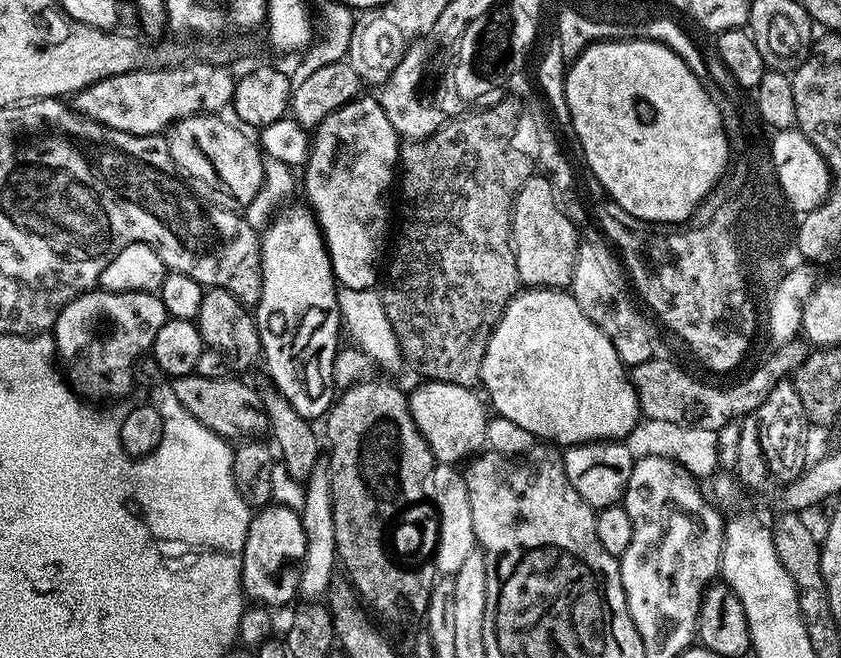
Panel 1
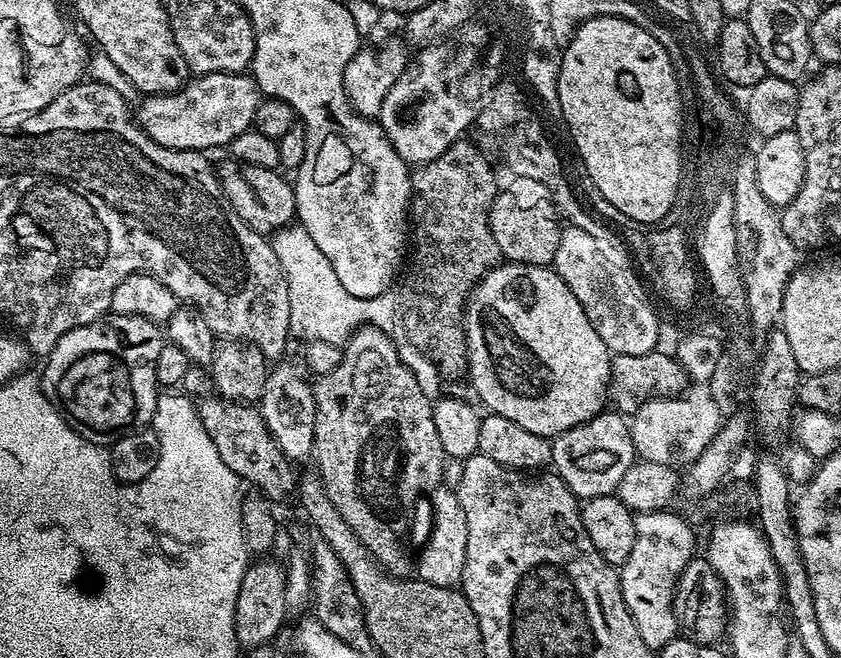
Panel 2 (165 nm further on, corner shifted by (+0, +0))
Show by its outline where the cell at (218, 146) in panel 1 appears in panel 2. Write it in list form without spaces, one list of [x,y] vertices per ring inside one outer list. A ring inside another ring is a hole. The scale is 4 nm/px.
[[[231,158],[225,161],[225,164],[218,168],[220,187],[231,211],[236,212],[240,220],[249,224],[256,232],[271,234],[278,228],[289,227],[297,219],[296,188],[291,183],[288,185],[279,176],[281,173],[277,169],[253,164],[243,165]]]

